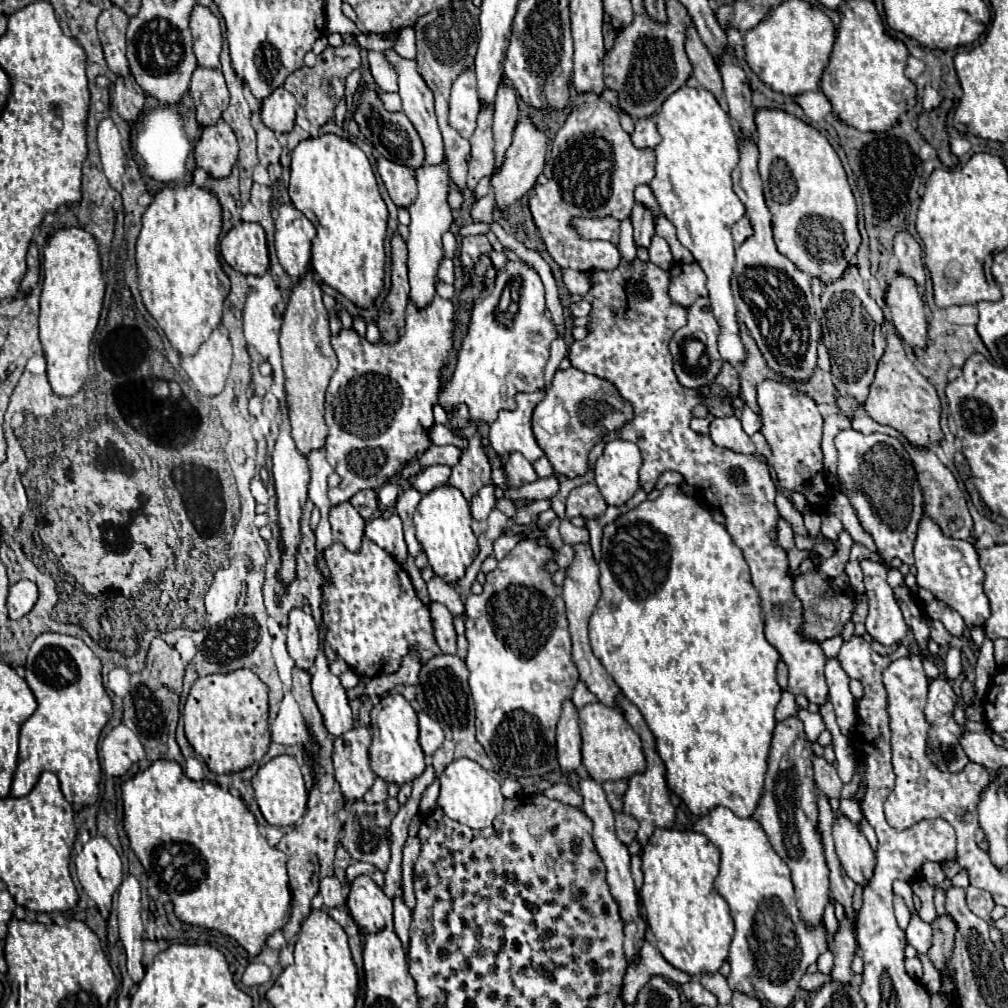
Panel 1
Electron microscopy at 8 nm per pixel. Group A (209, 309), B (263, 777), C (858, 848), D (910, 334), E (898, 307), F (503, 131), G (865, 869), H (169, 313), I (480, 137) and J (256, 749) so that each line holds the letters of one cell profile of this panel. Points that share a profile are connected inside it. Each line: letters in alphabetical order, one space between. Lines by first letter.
A H
B
C G
D E
F
I
J

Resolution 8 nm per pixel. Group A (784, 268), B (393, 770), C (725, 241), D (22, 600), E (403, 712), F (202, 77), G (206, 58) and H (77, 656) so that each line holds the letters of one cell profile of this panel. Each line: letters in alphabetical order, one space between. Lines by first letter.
A
B E
C
D
F
G
H

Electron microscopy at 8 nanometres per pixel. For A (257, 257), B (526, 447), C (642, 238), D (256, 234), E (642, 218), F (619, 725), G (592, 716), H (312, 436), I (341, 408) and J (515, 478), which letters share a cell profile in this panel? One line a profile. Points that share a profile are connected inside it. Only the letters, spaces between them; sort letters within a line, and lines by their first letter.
A D
B
C E
F G
H
I
J

